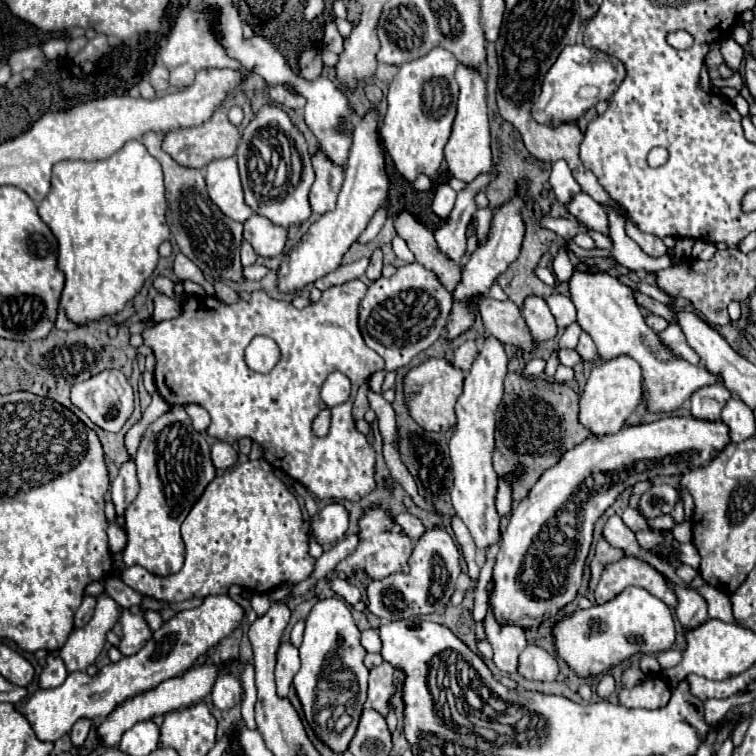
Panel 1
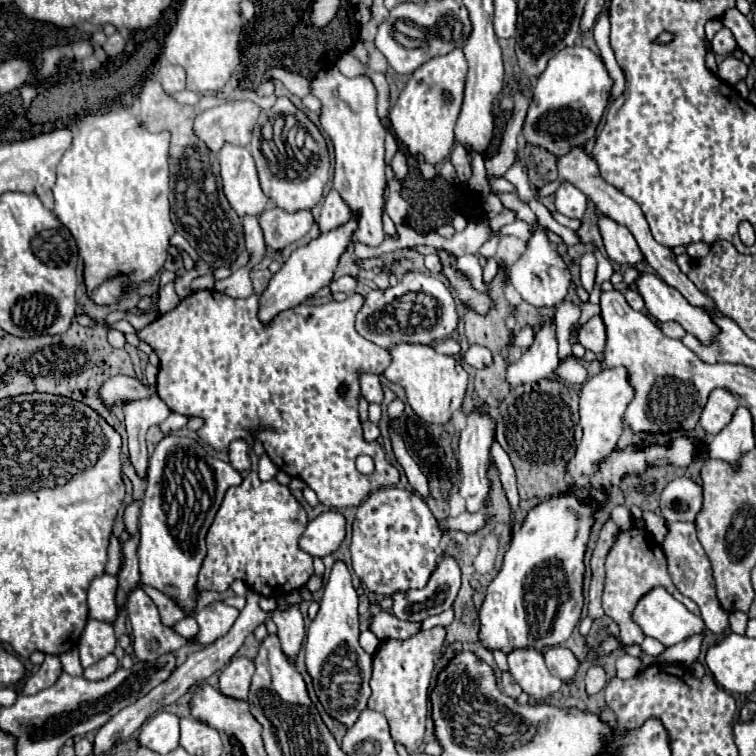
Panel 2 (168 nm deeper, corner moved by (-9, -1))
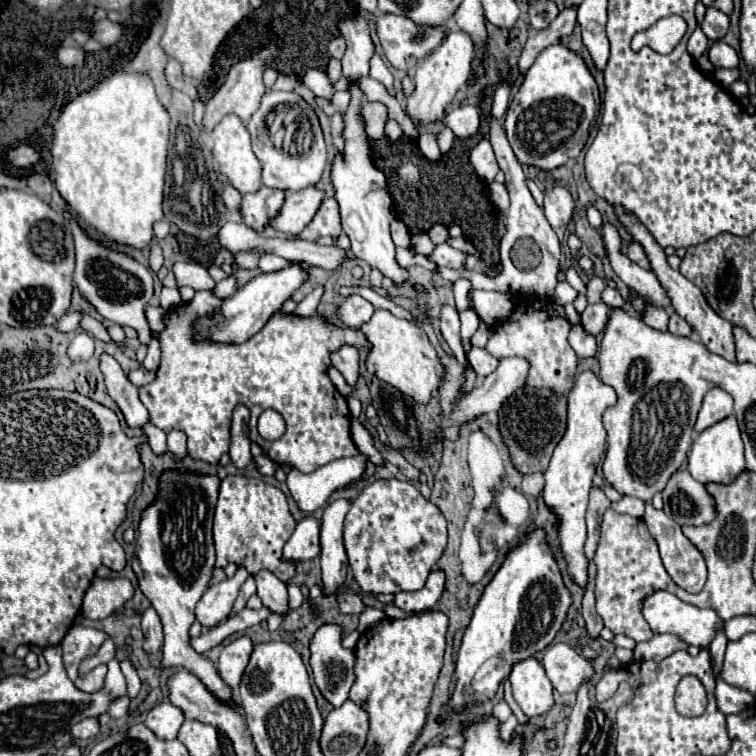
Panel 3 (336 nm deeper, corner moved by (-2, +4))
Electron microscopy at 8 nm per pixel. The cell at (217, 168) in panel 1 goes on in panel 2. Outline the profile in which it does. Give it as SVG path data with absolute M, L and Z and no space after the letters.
M224 143L218 153L220 175L224 183L224 195L230 207L240 215L260 215L268 203L268 197L260 189L254 159L248 147Z

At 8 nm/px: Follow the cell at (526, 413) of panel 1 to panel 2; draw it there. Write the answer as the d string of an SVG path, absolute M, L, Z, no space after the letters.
M554 379L518 385L502 399L498 415L504 421L506 437L502 449L516 469L520 497L550 497L560 491L568 481L566 463L574 455L578 443L578 393Z

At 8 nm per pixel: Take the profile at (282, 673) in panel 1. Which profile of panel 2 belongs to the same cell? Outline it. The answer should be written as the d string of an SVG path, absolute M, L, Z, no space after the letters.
M290 605L288 609L276 609L272 621L278 625L278 639L282 643L282 651L288 655L290 661L294 661L306 635L300 605Z

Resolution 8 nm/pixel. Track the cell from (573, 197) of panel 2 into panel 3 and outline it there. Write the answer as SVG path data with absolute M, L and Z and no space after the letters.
M555 186L545 194L543 210L545 210L545 216L553 228L567 226L575 212L575 200L567 188Z

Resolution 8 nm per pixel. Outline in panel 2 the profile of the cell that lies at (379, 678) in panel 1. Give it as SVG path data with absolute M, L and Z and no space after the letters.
M434 627L430 631L418 631L416 637L410 637L408 641L386 639L372 655L372 679L370 679L372 695L368 699L368 709L374 709L388 719L392 741L404 745L410 753L420 747L424 737L428 705L430 705L432 671L442 651L444 639L446 629Z

